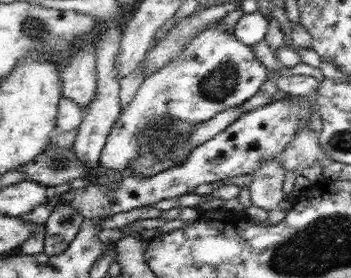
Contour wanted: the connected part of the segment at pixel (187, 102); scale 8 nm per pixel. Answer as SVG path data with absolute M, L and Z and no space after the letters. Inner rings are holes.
M218 25L198 34L199 38L193 41L193 44L183 53L181 59L166 64L154 76L144 80L135 98L126 108L123 108L121 118L115 125L104 150L101 152L100 160L104 165L108 165L112 167L112 170L115 170L115 173L111 173L110 176L107 176L105 180L101 179L101 181L113 181L122 176L125 164L136 156L135 138L137 130L142 127L146 128L148 122L160 120L164 116L172 116L173 118L184 118L200 124L200 122L212 118L212 116L219 114L228 107L246 103L250 98L254 98L258 94L262 82L268 79L267 68L256 59L250 46L244 45L236 36L228 37L225 34L219 34L217 28Z

